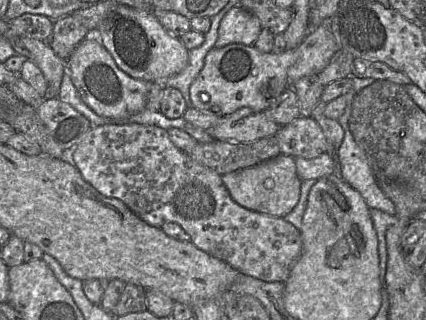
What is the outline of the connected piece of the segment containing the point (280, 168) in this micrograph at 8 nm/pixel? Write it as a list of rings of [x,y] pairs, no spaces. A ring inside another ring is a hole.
[[[279,154],[255,166],[221,175],[231,198],[241,207],[274,217],[290,213],[300,198],[301,180],[296,173],[295,159]]]

